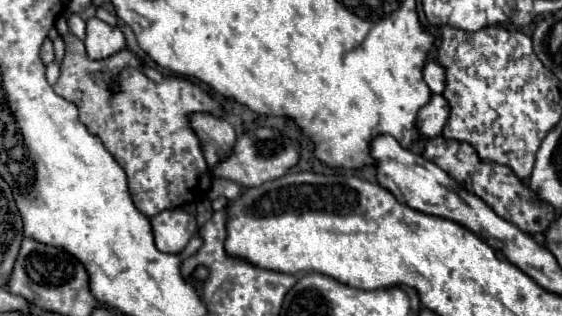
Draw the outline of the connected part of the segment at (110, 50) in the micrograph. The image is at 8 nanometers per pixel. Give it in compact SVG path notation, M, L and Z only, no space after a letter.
M99 18L87 20L85 48L87 48L89 58L103 60L103 58L109 58L109 56L121 52L125 46L127 46L127 42L119 28L109 26L107 22L103 22Z

